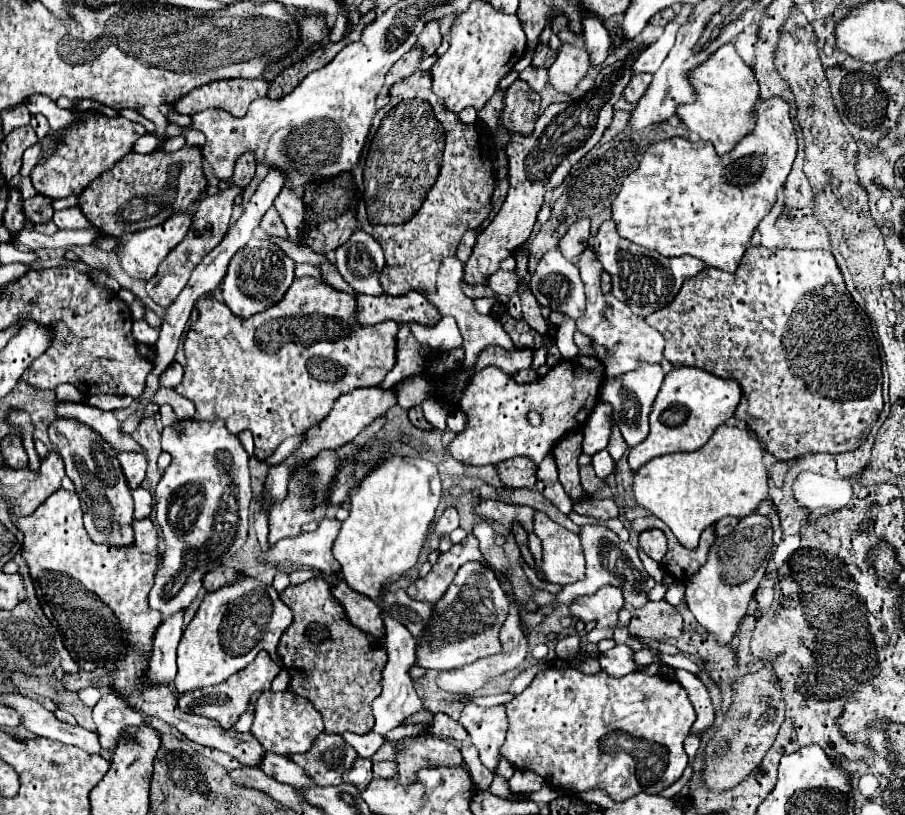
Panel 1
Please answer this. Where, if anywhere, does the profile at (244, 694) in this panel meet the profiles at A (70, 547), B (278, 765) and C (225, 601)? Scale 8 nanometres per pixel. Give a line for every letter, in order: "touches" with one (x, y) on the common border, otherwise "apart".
A: touches (200, 715)
B: apart
C: touches (236, 672)

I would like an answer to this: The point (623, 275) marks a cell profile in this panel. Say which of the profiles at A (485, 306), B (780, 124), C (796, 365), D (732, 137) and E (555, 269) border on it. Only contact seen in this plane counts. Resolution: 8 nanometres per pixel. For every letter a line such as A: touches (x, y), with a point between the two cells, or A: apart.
A: apart
B: touches (653, 249)
C: touches (676, 294)
D: apart
E: apart

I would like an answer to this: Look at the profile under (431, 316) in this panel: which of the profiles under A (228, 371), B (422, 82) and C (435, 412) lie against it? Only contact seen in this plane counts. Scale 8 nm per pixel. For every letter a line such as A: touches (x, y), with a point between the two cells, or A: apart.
A: touches (366, 324)
B: touches (404, 293)
C: apart

